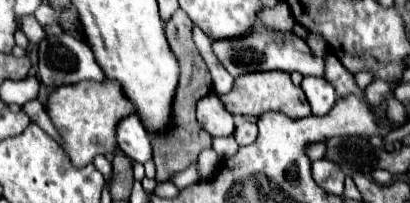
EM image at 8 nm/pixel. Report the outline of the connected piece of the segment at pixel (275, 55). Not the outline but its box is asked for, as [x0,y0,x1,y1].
[212,28,324,78]

